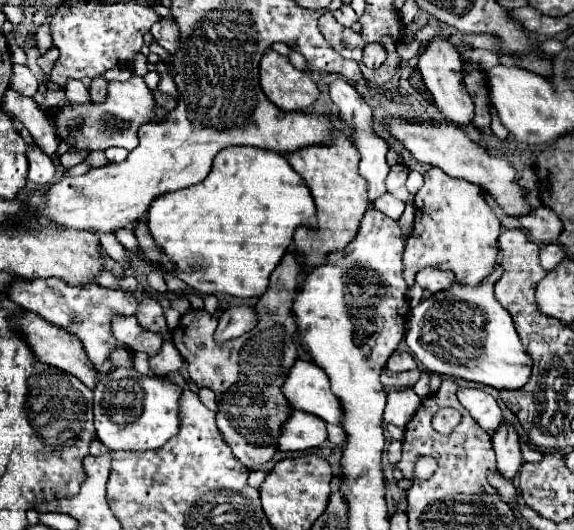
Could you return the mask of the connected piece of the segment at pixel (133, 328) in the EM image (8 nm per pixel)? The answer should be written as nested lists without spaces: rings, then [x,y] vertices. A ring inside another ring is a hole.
[[[114,314],[112,334],[114,334],[114,338],[118,338],[118,342],[122,342],[124,346],[128,346],[134,352],[144,352],[148,358],[158,354],[158,350],[162,348],[162,336],[156,332],[144,330],[138,324],[134,314],[132,316]]]

